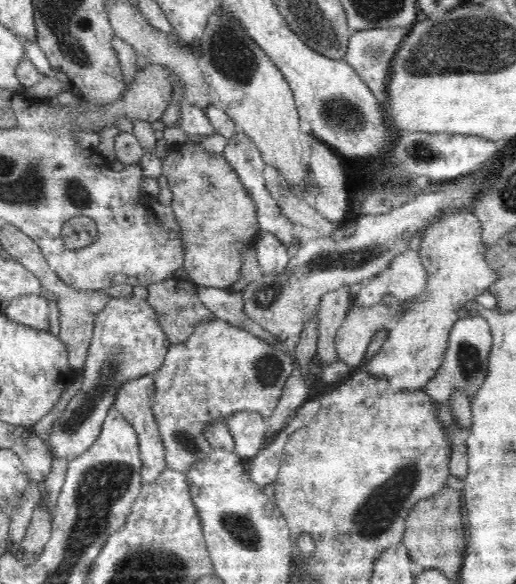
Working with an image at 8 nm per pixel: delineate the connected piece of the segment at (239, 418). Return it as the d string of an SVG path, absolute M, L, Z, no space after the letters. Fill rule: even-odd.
M239 411L225 418L225 423L234 438L234 451L244 460L255 458L265 442L268 426L262 414Z

